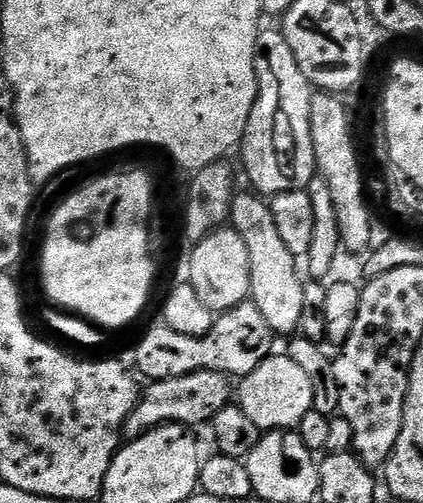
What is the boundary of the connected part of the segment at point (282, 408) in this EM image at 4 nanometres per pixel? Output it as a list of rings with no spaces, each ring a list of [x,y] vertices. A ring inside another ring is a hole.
[[[269,355],[250,375],[246,375],[238,385],[238,404],[246,416],[262,431],[273,429],[299,430],[302,419],[311,411],[314,403],[314,387],[303,367],[298,367],[294,359],[287,355]]]

